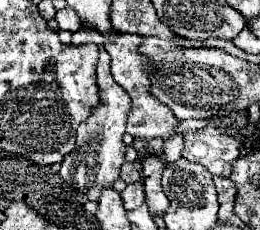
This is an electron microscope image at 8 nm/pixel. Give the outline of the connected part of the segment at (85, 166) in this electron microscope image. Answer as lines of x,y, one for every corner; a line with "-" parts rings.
82,26
74,36
72,36
74,44
82,44
82,42
96,42
100,48
100,60
98,60
98,88
100,88
100,102
98,106
90,112
90,116
78,126
76,132
76,146
70,154
64,156
62,160
62,168
60,168
60,176
72,184
76,190
84,192
88,196
88,200
96,200
100,196
100,192
108,186
112,186
116,182
116,178
120,176
120,166
124,164
124,142
122,142
122,134
126,130
126,116
130,112
130,96
128,92
118,86
110,74
110,54
106,54
104,50
104,38
100,36
100,32
92,26

